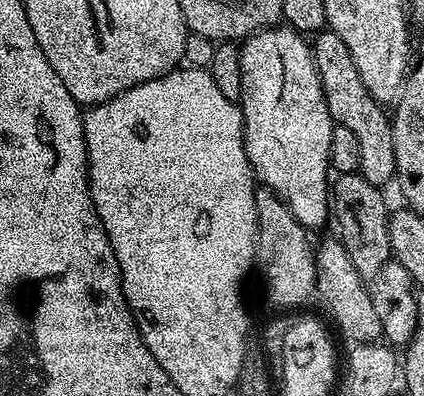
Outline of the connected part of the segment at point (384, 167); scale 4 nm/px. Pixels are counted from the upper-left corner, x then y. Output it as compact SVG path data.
M328 28L320 31L312 39L311 45L319 80L323 84L327 108L331 112L334 123L351 128L352 134L359 140L359 173L371 185L385 188L385 185L388 182L390 185L395 178L393 124L386 107L376 102L371 92L367 92L359 76L359 68L355 68L355 60L351 60L351 52L347 52L347 44L339 40L335 31Z

